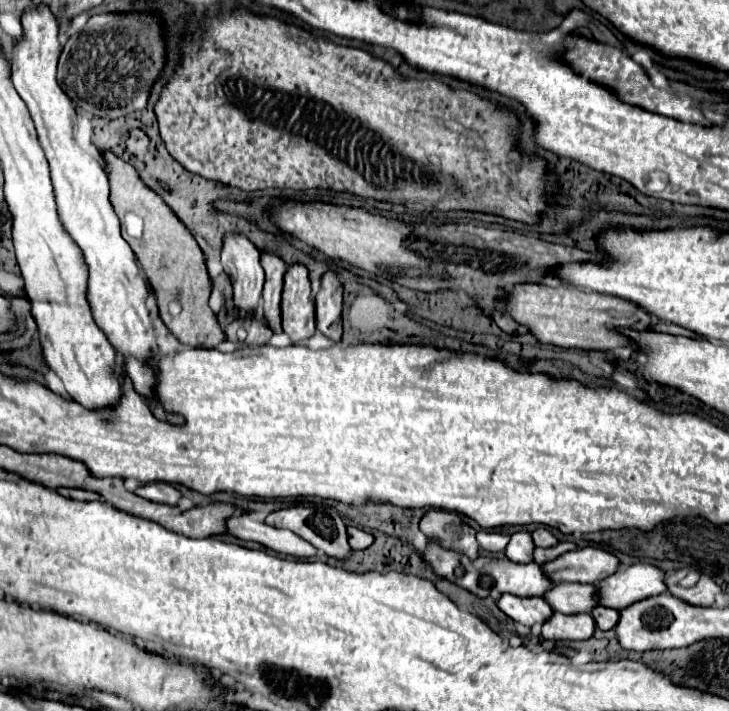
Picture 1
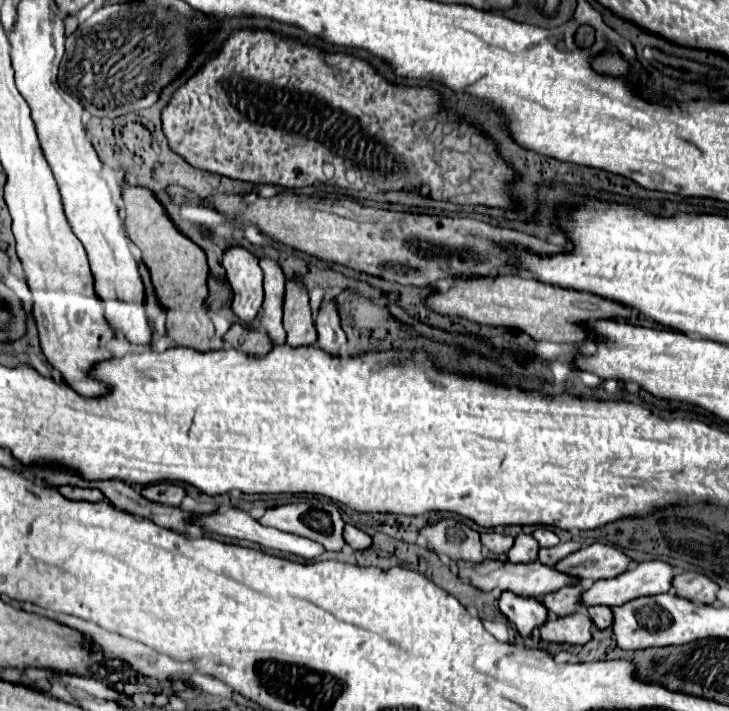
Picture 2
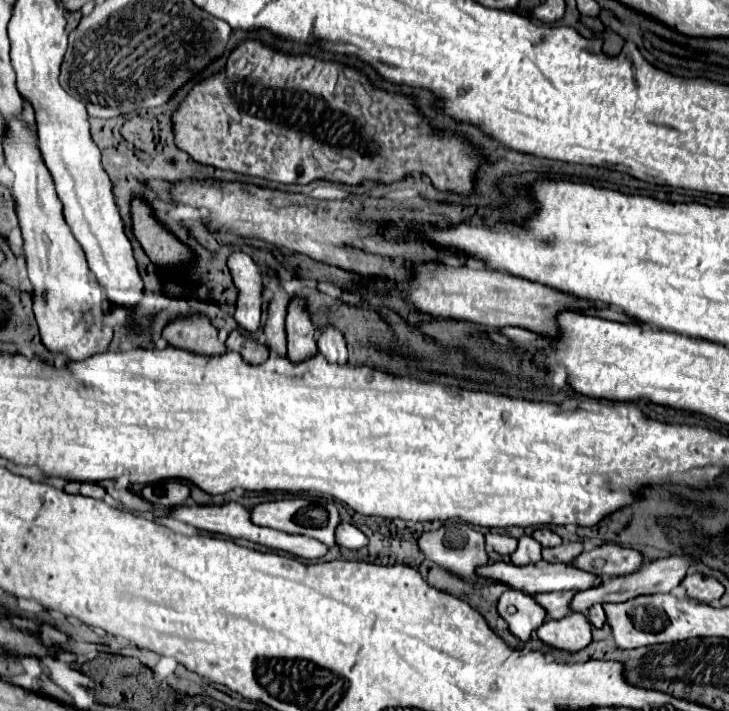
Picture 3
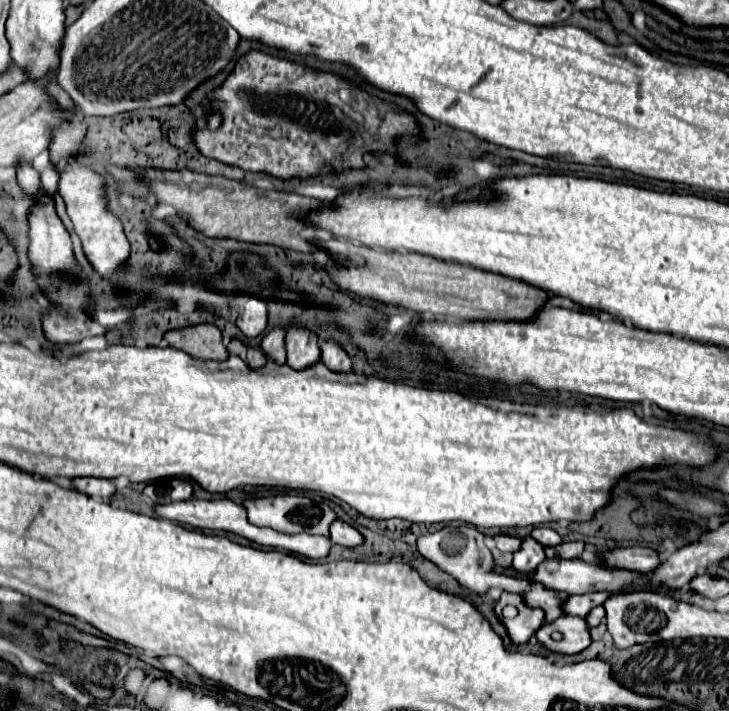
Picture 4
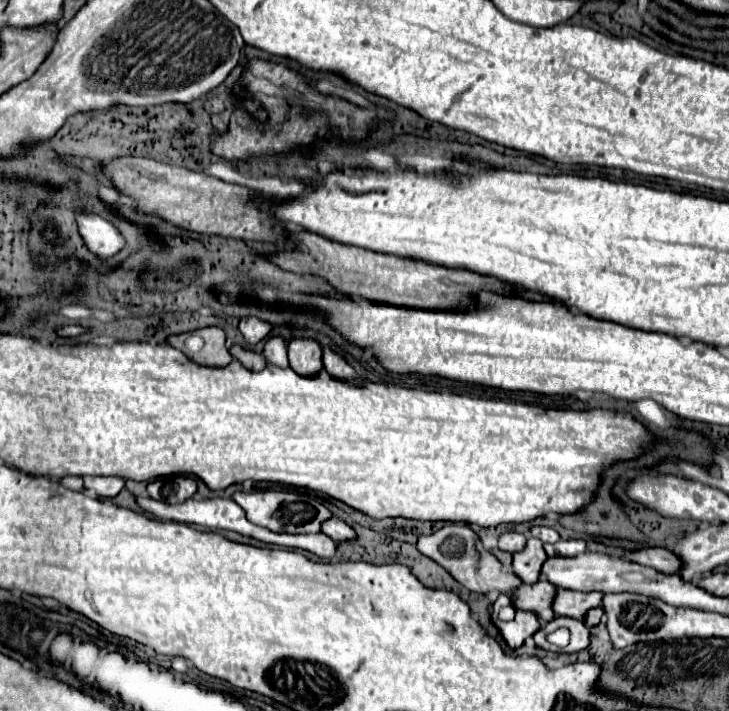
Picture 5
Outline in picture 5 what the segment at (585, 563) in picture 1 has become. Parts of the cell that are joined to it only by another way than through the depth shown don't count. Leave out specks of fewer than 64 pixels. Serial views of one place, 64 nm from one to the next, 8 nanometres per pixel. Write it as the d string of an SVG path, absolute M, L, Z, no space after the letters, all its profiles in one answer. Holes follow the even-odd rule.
M640 548L634 552L634 556L630 558L642 566L650 566L654 570L660 570L664 574L678 574L684 568L684 562L680 560L680 556L676 556L672 550L668 548Z

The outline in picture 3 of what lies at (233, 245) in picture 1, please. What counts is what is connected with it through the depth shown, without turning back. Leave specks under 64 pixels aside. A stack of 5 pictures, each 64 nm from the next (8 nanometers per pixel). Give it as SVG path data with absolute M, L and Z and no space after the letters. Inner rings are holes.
M236 252L228 258L228 268L232 272L234 284L240 290L240 296L236 300L238 310L240 308L260 308L262 306L262 284L260 284L260 270L254 264L250 256L244 252ZM236 312L234 318L238 322L240 328L244 328L246 332L256 332L260 328L260 316L262 312Z

